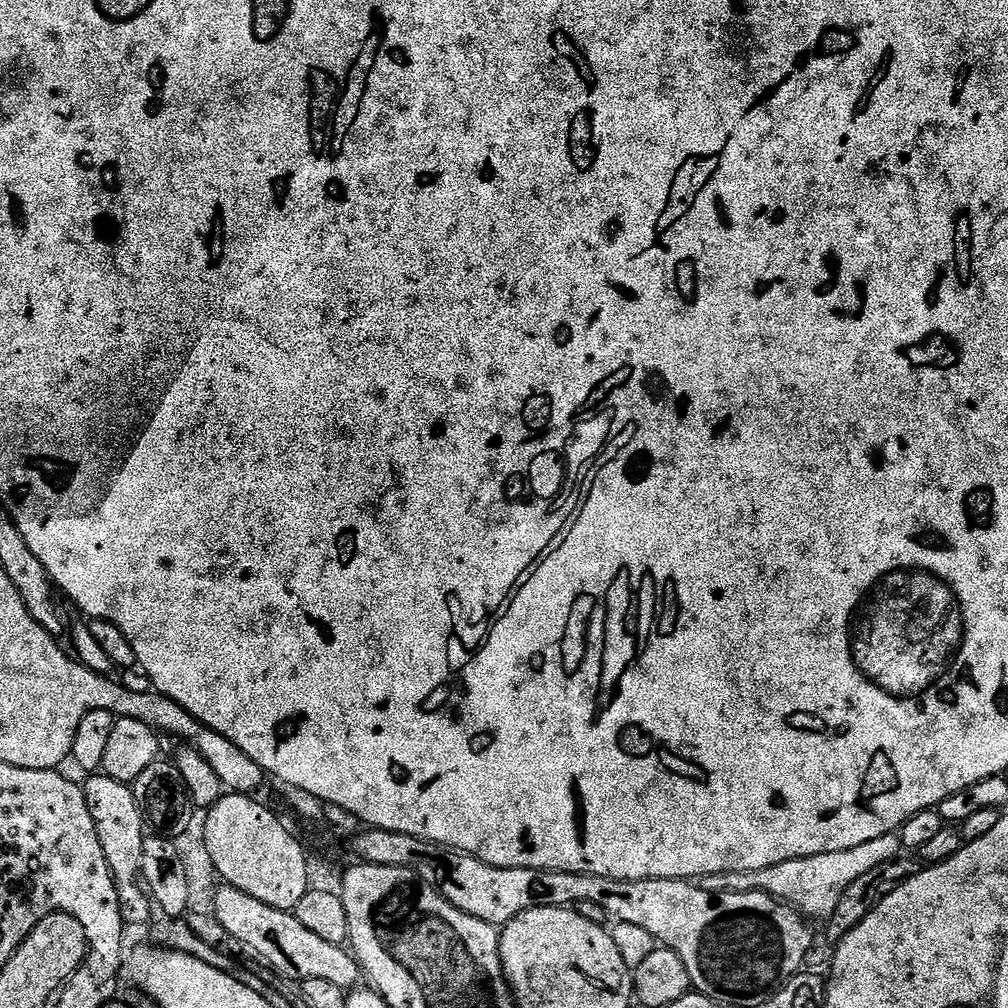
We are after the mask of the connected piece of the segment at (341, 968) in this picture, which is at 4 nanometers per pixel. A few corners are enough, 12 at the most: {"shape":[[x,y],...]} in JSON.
{"shape":[[231,886],[214,915],[248,952],[296,982],[352,990],[347,947]]}

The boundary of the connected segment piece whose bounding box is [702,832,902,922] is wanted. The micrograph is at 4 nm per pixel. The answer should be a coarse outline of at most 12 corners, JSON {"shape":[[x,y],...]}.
{"shape":[[895,832],[757,872],[705,892],[765,892],[827,922],[857,878],[901,855]]}

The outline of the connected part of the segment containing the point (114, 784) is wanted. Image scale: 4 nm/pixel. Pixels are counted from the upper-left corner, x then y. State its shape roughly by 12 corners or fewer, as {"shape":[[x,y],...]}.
{"shape":[[83,781],[125,925],[147,925],[146,821],[129,785]]}

